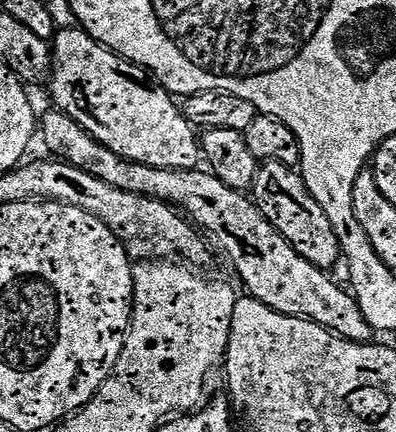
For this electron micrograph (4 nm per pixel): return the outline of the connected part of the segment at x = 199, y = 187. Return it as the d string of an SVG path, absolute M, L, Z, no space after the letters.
M51 109L44 119L42 116L41 139L42 135L51 150L48 152L62 162L72 163L77 169L85 169L85 173L117 189L159 199L182 212L196 228L219 242L220 249L231 258L236 273L251 290L248 291L250 298L260 299L266 307L272 307L283 315L310 319L348 343L372 342L373 330L365 321L361 306L350 290L343 288L342 291L327 276L330 274L324 268L305 261L305 257L301 257L290 241L268 221L265 213L261 213L254 198L242 191L229 189L229 185L211 174L210 170L161 169L123 159L97 142L84 127L77 125L77 121L58 109Z

